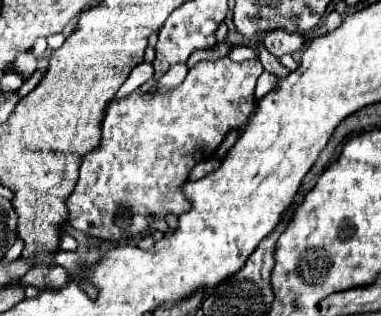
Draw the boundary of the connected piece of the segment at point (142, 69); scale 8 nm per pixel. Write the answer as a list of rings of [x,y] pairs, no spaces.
[[[147,62],[137,64],[137,66],[131,70],[129,78],[125,80],[125,88],[139,88],[139,86],[143,86],[145,82],[151,80],[151,74],[153,74],[153,66],[151,66],[151,64],[147,64]]]

